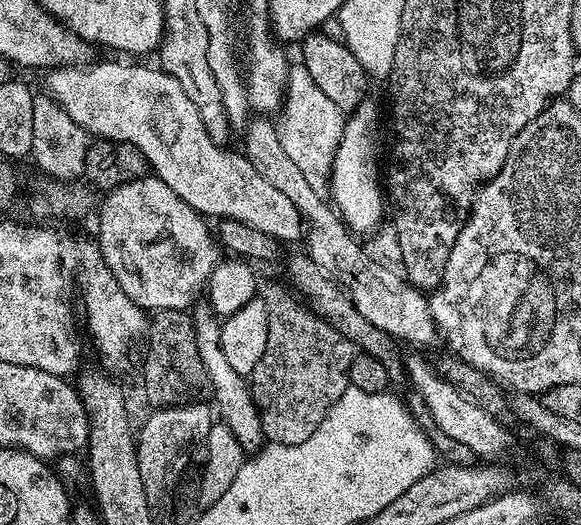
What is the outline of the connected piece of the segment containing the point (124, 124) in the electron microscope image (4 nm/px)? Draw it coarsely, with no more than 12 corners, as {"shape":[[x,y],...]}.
{"shape":[[140,61],[54,67],[47,94],[186,205],[288,245],[300,211]]}

